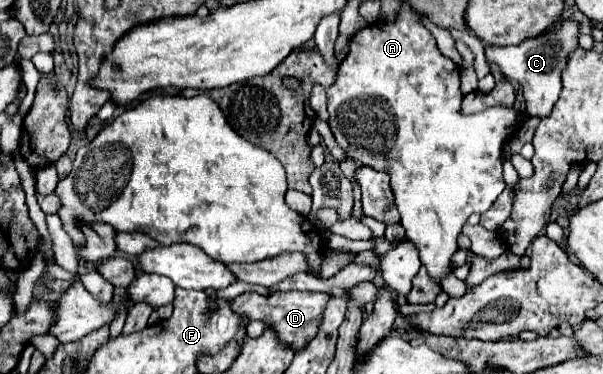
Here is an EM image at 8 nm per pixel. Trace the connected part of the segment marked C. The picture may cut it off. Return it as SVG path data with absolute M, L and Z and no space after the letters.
M565 18L561 22L555 22L545 32L541 32L535 38L527 38L517 46L487 46L485 56L487 62L495 62L507 80L517 80L523 88L523 96L527 100L527 112L531 116L545 118L555 100L559 98L563 84L561 84L561 70L565 70L569 62L569 54L573 54L579 48L579 28L581 22L573 18Z

